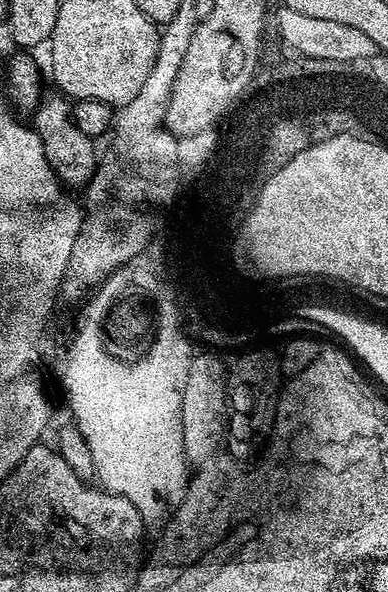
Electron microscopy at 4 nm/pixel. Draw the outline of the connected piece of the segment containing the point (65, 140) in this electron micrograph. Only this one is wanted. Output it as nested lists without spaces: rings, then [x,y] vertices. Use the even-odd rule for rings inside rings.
[[[57,91],[52,92],[46,92],[38,101],[37,108],[32,110],[32,127],[43,143],[45,161],[62,186],[77,185],[76,187],[84,187],[89,184],[93,173],[97,170],[99,149],[93,146],[96,145],[94,138],[88,137],[83,131],[79,131],[79,127],[73,119],[74,106],[71,104],[70,98]]]

